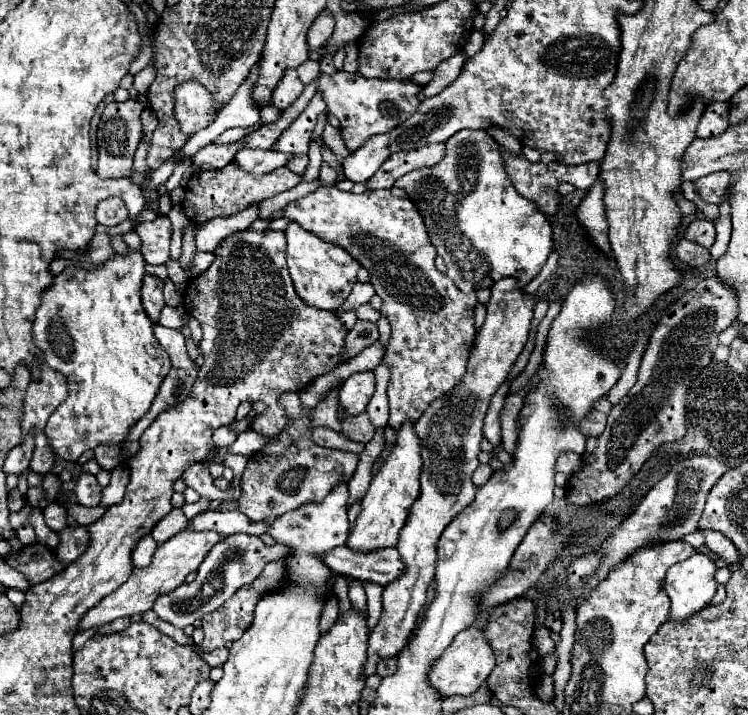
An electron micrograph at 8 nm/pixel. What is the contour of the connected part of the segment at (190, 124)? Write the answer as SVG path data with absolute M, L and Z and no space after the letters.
M186 81L176 87L176 119L184 133L194 135L214 121L214 99L206 87L196 81Z

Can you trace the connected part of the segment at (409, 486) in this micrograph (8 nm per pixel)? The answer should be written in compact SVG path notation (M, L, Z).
M404 423L398 435L398 443L394 451L390 453L388 461L382 465L382 469L376 473L376 477L370 483L370 489L366 497L362 499L360 515L356 517L356 525L352 527L346 545L352 551L358 553L370 553L376 549L384 547L396 547L398 545L398 535L402 525L406 523L408 511L412 503L420 495L420 477L422 471L422 457L420 457L420 441L412 429L412 423Z

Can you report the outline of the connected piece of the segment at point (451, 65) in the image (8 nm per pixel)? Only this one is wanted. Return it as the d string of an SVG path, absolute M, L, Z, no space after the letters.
M458 51L456 55L452 55L450 59L446 59L446 61L442 61L440 65L438 65L438 69L434 71L434 79L428 83L428 85L424 85L422 87L422 91L420 91L420 101L422 99L426 99L428 95L430 97L434 97L436 93L440 93L446 85L450 85L456 77L458 77L458 73L460 73L460 69L462 69L462 65L464 65L464 51Z

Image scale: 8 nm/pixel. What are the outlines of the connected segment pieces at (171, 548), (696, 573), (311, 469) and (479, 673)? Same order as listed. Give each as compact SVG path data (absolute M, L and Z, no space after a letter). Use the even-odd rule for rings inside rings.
M188 529L176 537L172 537L170 541L166 541L164 545L160 545L154 553L154 559L148 567L144 569L134 569L130 579L120 585L114 593L110 593L108 597L104 597L96 607L92 607L84 619L80 621L80 631L82 629L88 629L88 627L94 627L94 625L104 625L104 623L112 623L114 619L118 617L132 617L136 613L144 613L144 611L150 611L154 601L164 595L164 593L170 593L174 591L178 585L184 583L186 575L196 571L200 567L200 563L204 561L204 557L208 555L208 551L218 543L222 541L226 535L222 533L216 533L216 531L194 531L194 529Z
M702 553L674 565L664 579L666 595L670 597L670 621L686 623L692 613L704 609L716 593L714 559Z
M296 393L282 395L282 405L286 407L290 421L286 431L280 433L276 441L266 445L260 453L248 457L248 465L242 475L242 497L238 499L238 509L246 513L252 521L266 521L270 517L280 517L288 511L298 509L298 505L306 505L306 501L322 501L342 477L352 479L354 469L358 465L358 455L318 447L312 441L310 433L310 415L298 419L302 413L302 403ZM332 479L332 485L330 485Z
M468 627L466 631L458 633L452 645L446 649L446 653L442 653L438 661L434 661L434 665L428 671L428 681L442 697L472 695L480 685L486 683L492 669L494 669L494 653L490 651L490 645L484 641L482 629Z

